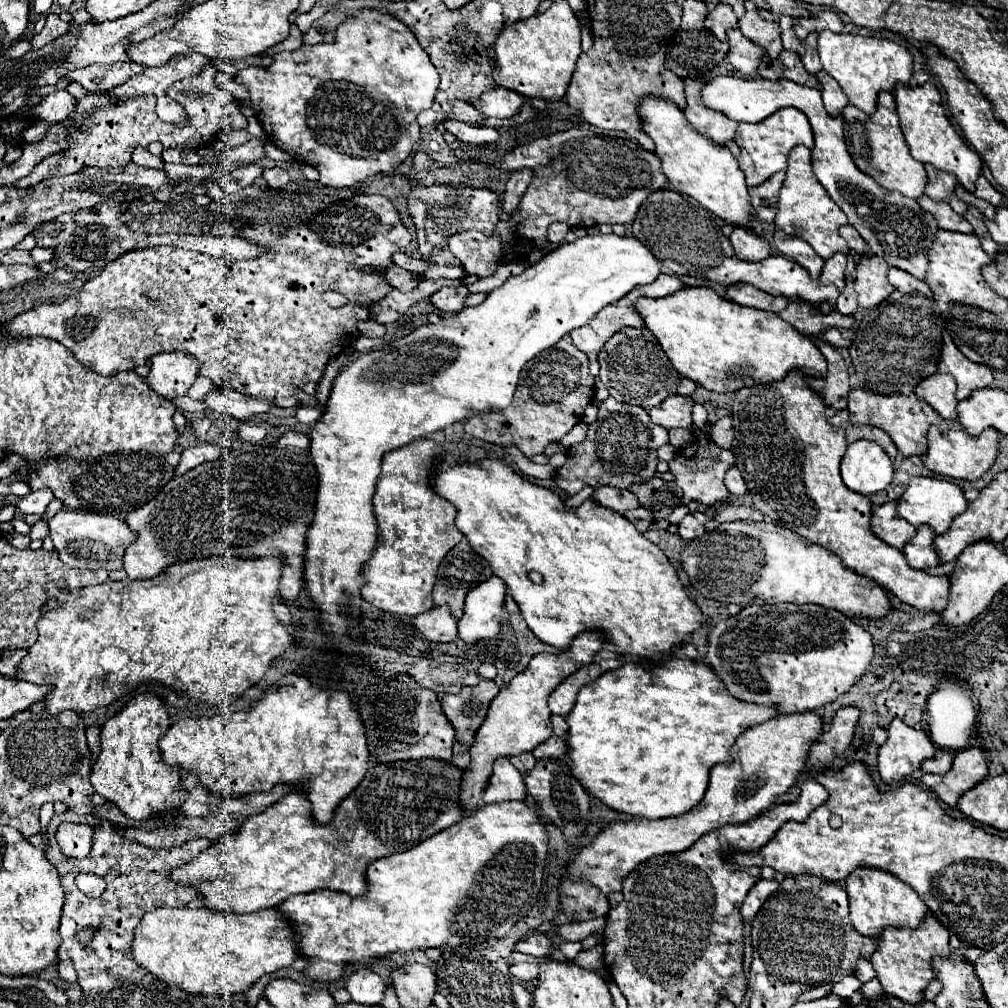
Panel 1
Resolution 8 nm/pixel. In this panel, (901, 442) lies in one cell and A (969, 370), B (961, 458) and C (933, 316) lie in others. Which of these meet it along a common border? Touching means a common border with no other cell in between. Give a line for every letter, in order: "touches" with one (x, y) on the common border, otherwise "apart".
A: apart
B: touches (926, 435)
C: touches (883, 393)

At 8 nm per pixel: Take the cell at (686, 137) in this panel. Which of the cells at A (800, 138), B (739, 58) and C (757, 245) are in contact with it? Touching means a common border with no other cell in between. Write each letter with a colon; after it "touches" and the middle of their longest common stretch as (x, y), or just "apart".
A: touches (743, 173)
B: apart
C: touches (741, 226)

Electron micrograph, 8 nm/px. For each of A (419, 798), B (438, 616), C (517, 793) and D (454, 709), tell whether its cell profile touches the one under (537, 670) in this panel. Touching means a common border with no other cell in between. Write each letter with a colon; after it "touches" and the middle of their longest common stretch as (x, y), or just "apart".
A: touches (458, 793)
B: apart
C: touches (490, 776)
D: touches (485, 716)

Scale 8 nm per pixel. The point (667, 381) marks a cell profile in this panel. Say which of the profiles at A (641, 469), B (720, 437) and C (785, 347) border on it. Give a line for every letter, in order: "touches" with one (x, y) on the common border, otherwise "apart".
A: touches (628, 403)
B: apart
C: touches (663, 350)

